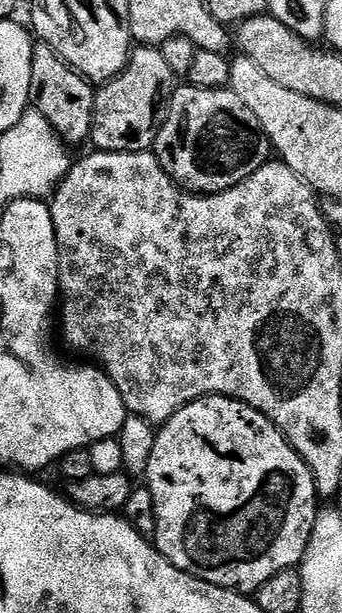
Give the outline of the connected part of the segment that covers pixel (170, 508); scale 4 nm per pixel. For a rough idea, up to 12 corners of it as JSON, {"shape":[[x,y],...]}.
{"shape":[[202,396],[156,431],[160,554],[254,594],[317,493],[265,414]]}

